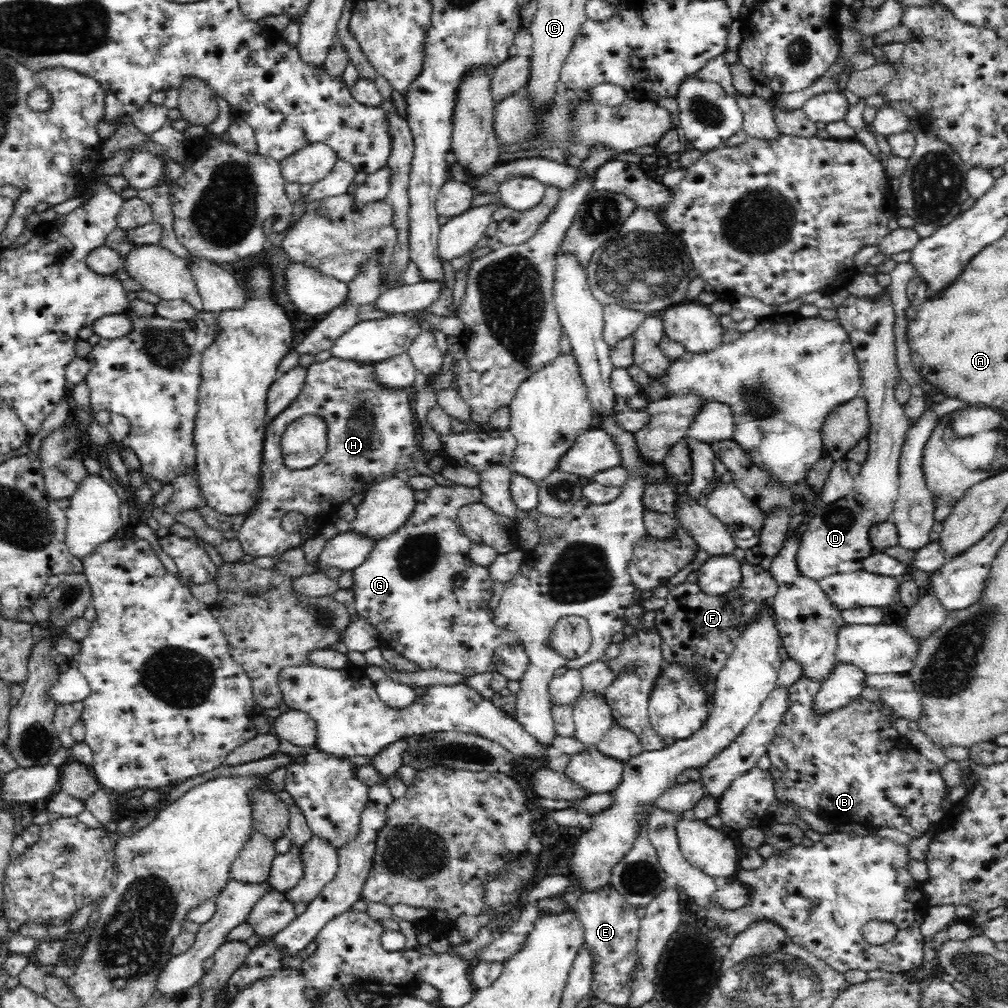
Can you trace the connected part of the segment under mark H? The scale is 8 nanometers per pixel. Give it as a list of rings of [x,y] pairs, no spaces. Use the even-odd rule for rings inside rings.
[[[328,358],[324,362],[313,363],[307,368],[306,381],[298,397],[288,409],[266,427],[266,438],[263,442],[262,475],[260,475],[259,504],[250,511],[239,530],[237,538],[245,554],[254,558],[282,554],[288,548],[296,548],[306,542],[306,539],[321,534],[322,528],[332,524],[328,516],[332,510],[336,511],[342,502],[348,501],[354,494],[364,488],[364,483],[386,474],[404,475],[407,469],[414,467],[412,456],[418,452],[422,435],[414,426],[415,416],[408,397],[414,387],[388,389],[381,386],[375,378],[375,364],[366,362],[342,361],[340,358]],[[315,415],[324,421],[327,426],[327,451],[312,468],[294,471],[286,467],[282,456],[281,440],[284,431],[291,422],[302,416]],[[288,512],[301,512],[305,516],[303,527],[292,533],[284,530],[280,522]]]

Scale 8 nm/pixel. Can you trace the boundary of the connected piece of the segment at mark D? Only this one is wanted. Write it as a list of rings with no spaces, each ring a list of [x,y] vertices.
[[[886,288],[885,293],[879,299],[860,298],[854,295],[848,298],[836,308],[837,319],[849,335],[853,345],[857,362],[859,363],[862,385],[858,397],[867,401],[870,418],[869,453],[866,460],[861,465],[860,473],[854,477],[854,487],[852,490],[827,506],[822,506],[816,516],[807,518],[809,525],[801,536],[799,549],[796,555],[796,564],[803,577],[819,581],[821,578],[831,574],[848,574],[862,569],[865,558],[868,558],[874,548],[870,543],[870,529],[872,526],[882,524],[890,520],[895,502],[899,495],[899,467],[902,454],[902,446],[906,440],[906,433],[910,428],[911,420],[906,417],[904,408],[895,398],[895,386],[901,378],[900,370],[897,366],[897,347],[894,322],[896,322],[896,311],[892,306],[890,291]]]

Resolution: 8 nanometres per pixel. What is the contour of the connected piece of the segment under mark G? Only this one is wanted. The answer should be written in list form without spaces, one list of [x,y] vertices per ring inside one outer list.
[[[457,484],[455,488],[438,485],[415,491],[414,497],[415,508],[410,518],[396,532],[376,541],[366,560],[353,570],[350,590],[354,595],[358,615],[364,622],[374,626],[383,644],[423,670],[435,668],[455,671],[466,677],[495,672],[492,656],[496,648],[506,644],[521,644],[514,633],[494,624],[488,602],[494,594],[492,587],[495,580],[490,577],[487,567],[472,562],[469,552],[473,540],[463,533],[458,522],[458,512],[463,506],[480,502],[480,489]]]

